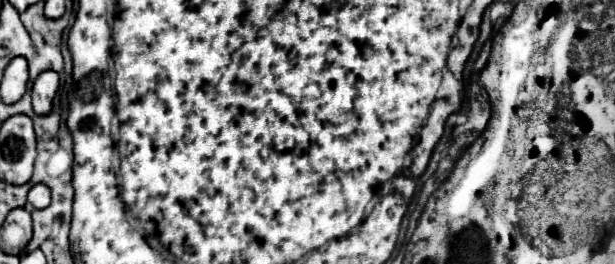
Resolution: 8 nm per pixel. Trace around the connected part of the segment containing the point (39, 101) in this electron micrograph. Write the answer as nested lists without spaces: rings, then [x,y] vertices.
[[[42,71],[32,85],[32,105],[34,113],[46,115],[52,109],[52,99],[58,91],[58,73],[56,71]]]

